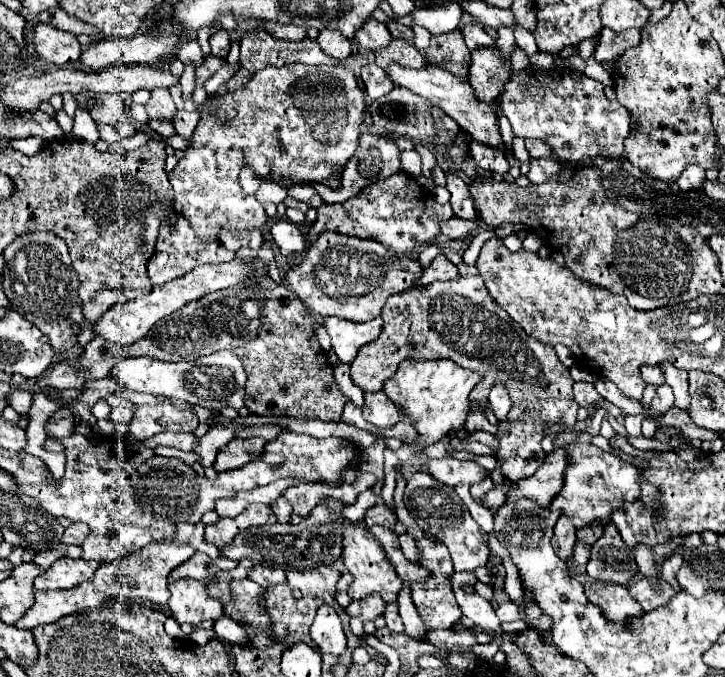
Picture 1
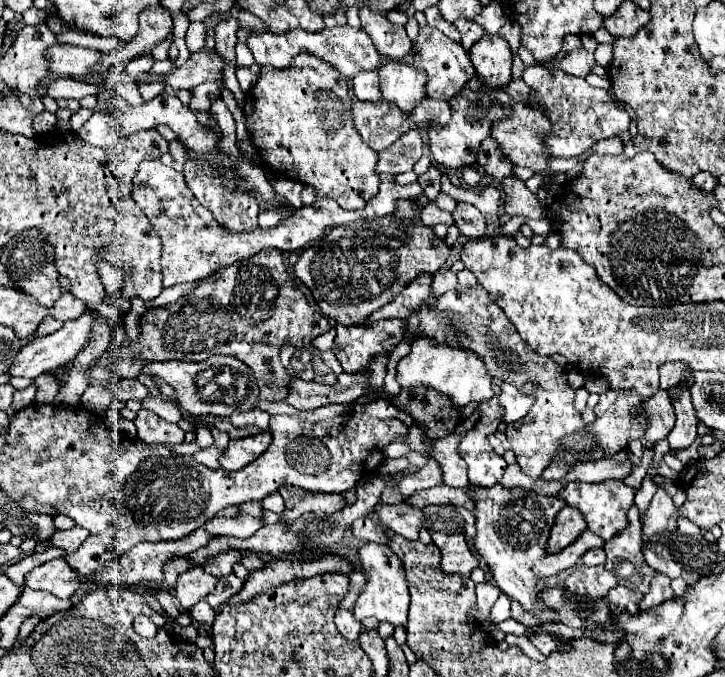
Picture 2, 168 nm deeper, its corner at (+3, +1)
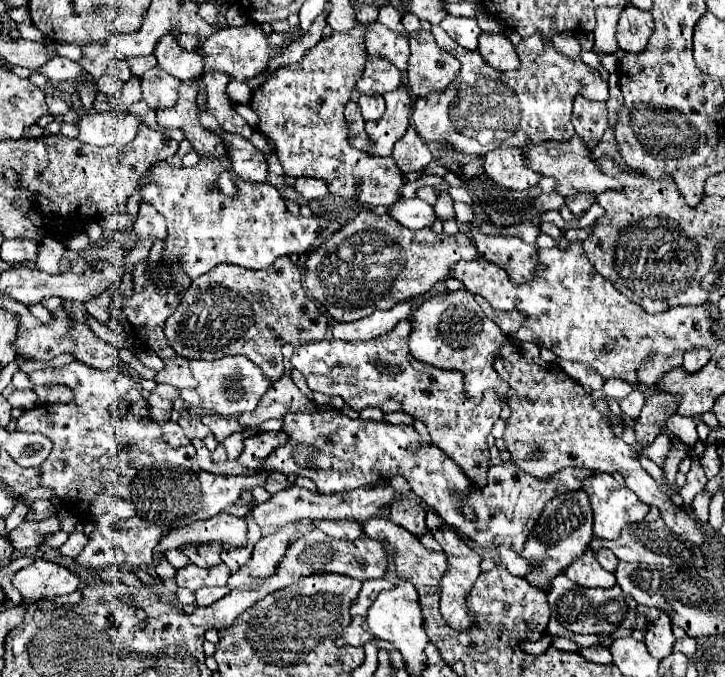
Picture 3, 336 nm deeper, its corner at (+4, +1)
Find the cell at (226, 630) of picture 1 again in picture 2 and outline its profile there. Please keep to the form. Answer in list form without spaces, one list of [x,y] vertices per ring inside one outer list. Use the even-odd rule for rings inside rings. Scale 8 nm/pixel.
[[[200,600],[198,604],[194,604],[188,612],[190,612],[190,616],[192,616],[196,622],[200,622],[200,626],[204,626],[204,628],[210,628],[210,624],[214,622],[214,616],[216,616],[216,612],[208,606],[206,600]]]

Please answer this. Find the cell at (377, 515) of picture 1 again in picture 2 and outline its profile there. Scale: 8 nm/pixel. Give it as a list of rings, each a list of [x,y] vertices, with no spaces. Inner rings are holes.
[[[378,504],[374,510],[380,516],[380,522],[386,524],[394,534],[402,534],[408,540],[418,538],[424,522],[424,514],[420,508],[414,508],[410,504]]]

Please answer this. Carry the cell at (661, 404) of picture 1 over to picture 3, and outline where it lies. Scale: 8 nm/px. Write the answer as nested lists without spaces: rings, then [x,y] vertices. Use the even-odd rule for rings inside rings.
[[[673,414],[673,416],[667,420],[665,426],[667,426],[667,430],[669,430],[671,434],[675,434],[677,438],[681,438],[687,446],[693,446],[693,444],[697,442],[697,430],[695,430],[693,418]]]

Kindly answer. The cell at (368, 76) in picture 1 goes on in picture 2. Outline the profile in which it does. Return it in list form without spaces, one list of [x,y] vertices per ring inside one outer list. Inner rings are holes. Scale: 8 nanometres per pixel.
[[[360,72],[352,80],[352,92],[360,102],[380,102],[380,84],[376,72]]]

